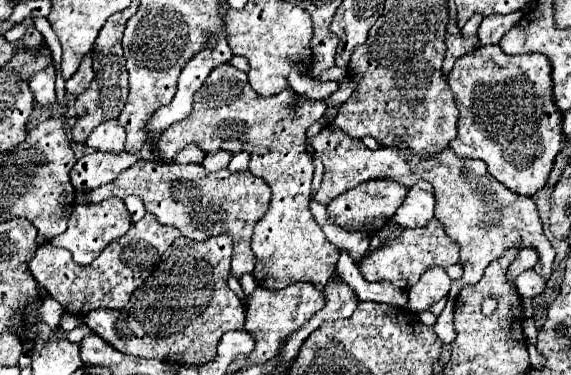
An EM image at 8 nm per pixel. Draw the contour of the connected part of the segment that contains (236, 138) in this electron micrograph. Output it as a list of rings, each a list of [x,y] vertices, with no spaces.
[[[223,64],[211,72],[207,84],[203,84],[203,92],[195,96],[191,116],[171,124],[171,128],[159,136],[159,152],[167,156],[167,162],[191,142],[205,154],[211,150],[251,152],[251,174],[263,178],[273,192],[269,208],[255,224],[251,238],[251,248],[257,256],[253,276],[261,288],[279,290],[299,280],[325,286],[335,273],[339,248],[325,238],[309,212],[315,168],[305,152],[305,130],[323,116],[325,108],[327,104],[323,100],[301,96],[295,90],[283,90],[273,98],[261,98],[249,86],[245,72],[231,64]]]

